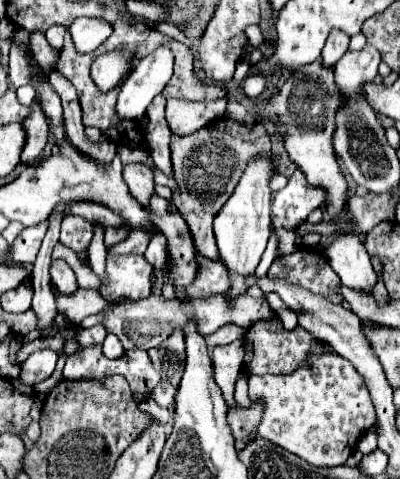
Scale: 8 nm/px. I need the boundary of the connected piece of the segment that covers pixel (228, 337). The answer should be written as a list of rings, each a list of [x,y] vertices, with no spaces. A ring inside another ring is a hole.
[[[226,324],[222,328],[218,328],[218,332],[210,334],[210,336],[205,336],[207,346],[214,346],[214,344],[230,344],[238,338],[242,338],[246,332],[246,328],[242,326],[236,326],[236,324]]]

